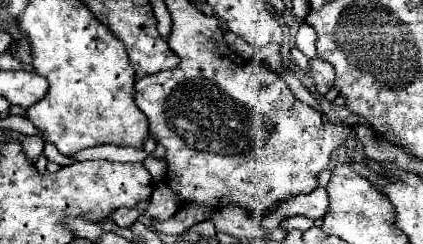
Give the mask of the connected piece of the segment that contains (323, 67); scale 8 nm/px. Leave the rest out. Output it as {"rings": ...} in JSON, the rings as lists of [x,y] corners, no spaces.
{"rings":[[[314,58],[310,60],[310,78],[316,84],[316,92],[324,96],[334,86],[334,68],[328,62]]]}

